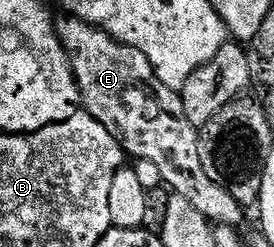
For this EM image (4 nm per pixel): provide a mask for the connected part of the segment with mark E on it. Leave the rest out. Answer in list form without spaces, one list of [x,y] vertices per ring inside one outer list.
[[[75,17],[59,20],[56,31],[61,45],[68,52],[68,60],[72,63],[83,110],[95,117],[120,142],[120,146],[129,156],[154,161],[154,165],[158,165],[161,180],[175,194],[186,197],[186,201],[190,201],[190,205],[194,205],[194,209],[198,209],[198,213],[202,213],[205,219],[218,225],[240,225],[246,215],[245,208],[241,207],[238,201],[234,201],[234,197],[230,197],[230,193],[226,193],[222,185],[210,181],[198,153],[198,128],[187,120],[180,92],[166,89],[166,85],[158,81],[146,53],[142,53],[137,47],[118,42],[113,35],[108,35],[99,27],[92,27]]]

